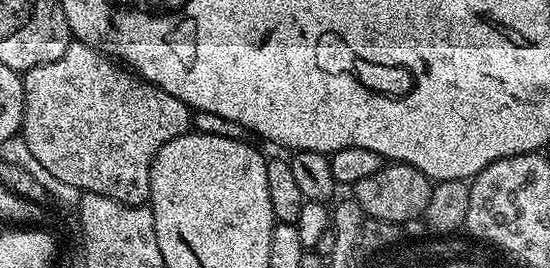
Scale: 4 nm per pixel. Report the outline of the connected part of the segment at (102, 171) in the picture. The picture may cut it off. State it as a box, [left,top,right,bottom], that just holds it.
[22,39,194,204]

